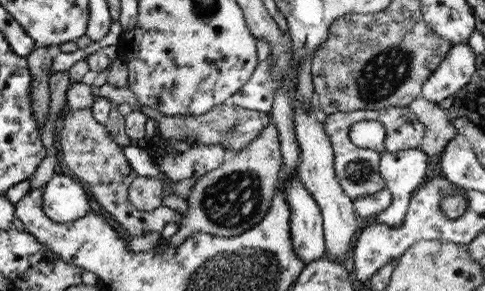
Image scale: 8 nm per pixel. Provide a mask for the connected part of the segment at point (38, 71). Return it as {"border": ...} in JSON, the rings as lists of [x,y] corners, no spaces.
{"border":[[[37,46],[35,51],[27,58],[29,69],[33,75],[33,110],[36,111],[37,121],[40,127],[45,127],[47,115],[49,115],[49,77],[51,76],[51,64],[57,55],[61,55],[59,49]]]}

